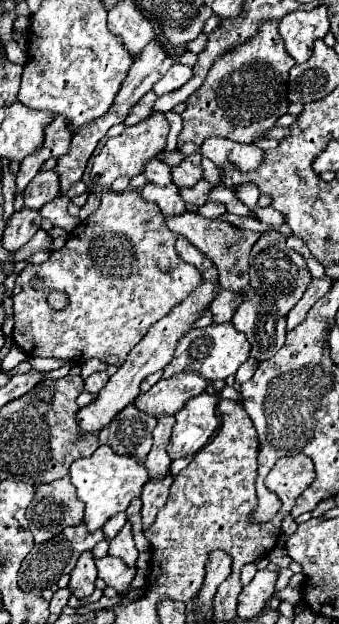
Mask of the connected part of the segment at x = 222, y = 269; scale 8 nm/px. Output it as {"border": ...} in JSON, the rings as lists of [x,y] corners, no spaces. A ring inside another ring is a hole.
{"border":[[[185,212],[181,216],[173,216],[165,224],[167,224],[167,228],[171,232],[187,238],[195,248],[199,248],[203,254],[207,254],[207,258],[213,260],[213,264],[219,270],[219,282],[221,282],[223,288],[233,290],[233,292],[245,290],[245,286],[249,284],[249,276],[247,276],[249,264],[247,264],[247,258],[249,258],[251,246],[259,238],[259,232],[245,230],[245,234],[241,234],[241,242],[233,242],[233,238],[237,238],[237,230],[233,230],[233,224],[231,222],[207,220],[207,218],[197,216],[197,212]],[[229,242],[233,242],[233,246],[229,246]]]}

